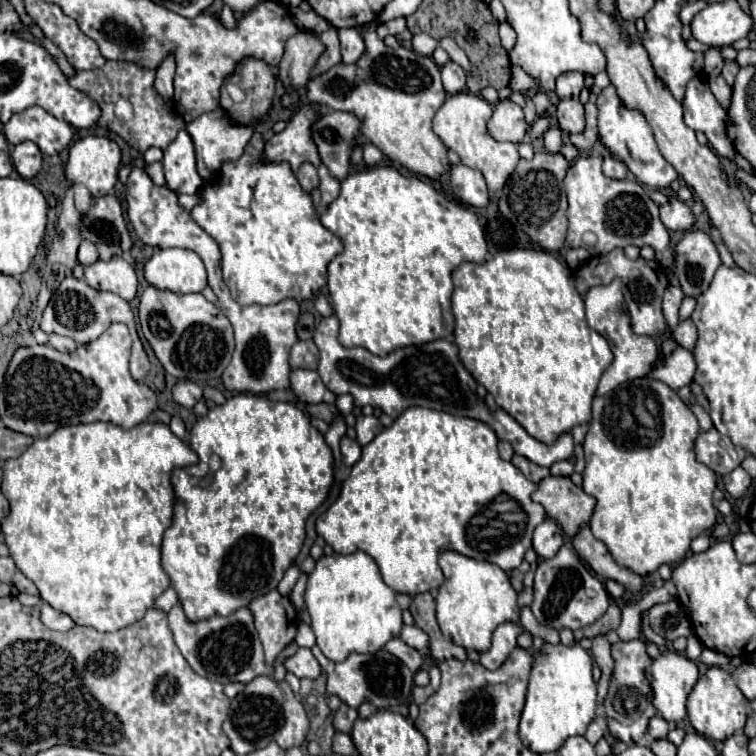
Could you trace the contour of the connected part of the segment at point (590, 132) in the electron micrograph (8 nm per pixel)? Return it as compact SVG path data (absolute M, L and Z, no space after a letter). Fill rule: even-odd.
M586 103L584 109L586 109L586 129L582 133L570 135L572 145L576 145L578 149L590 149L594 145L594 141L598 139L598 129L596 129L598 109L594 103Z

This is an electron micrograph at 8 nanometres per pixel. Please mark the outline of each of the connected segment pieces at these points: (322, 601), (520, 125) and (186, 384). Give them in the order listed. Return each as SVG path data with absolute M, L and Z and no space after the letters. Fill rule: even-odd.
M356 551L352 555L322 557L316 563L316 569L308 577L306 609L312 619L310 625L316 633L318 647L334 663L344 661L350 653L376 653L386 645L386 641L398 637L402 629L402 609L396 603L396 593L382 581L376 561L362 551Z
M510 99L498 101L492 119L488 121L488 131L496 141L520 143L526 135L528 123L524 121L522 107L512 103Z
M178 381L172 389L172 399L182 407L192 409L202 399L202 387L192 381Z

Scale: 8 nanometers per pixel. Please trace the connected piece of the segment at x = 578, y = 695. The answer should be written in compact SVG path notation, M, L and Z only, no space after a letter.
M544 643L542 655L536 655L536 663L530 673L530 685L526 705L520 719L522 743L542 755L558 751L566 737L584 735L586 727L594 719L596 711L596 683L592 679L592 657L578 643L566 647L562 643Z

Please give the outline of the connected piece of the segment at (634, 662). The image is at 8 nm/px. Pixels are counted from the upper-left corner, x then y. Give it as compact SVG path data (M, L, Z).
M636 639L636 641L620 641L616 645L612 645L612 657L614 657L614 675L612 675L612 681L610 681L610 691L608 691L608 697L604 701L604 707L606 707L606 715L628 725L630 731L632 731L632 739L634 743L638 743L644 733L646 733L646 723L656 715L656 709L652 707L652 689L650 689L650 683L646 681L646 667L652 663L652 659L646 655L646 649L644 649L644 641Z

